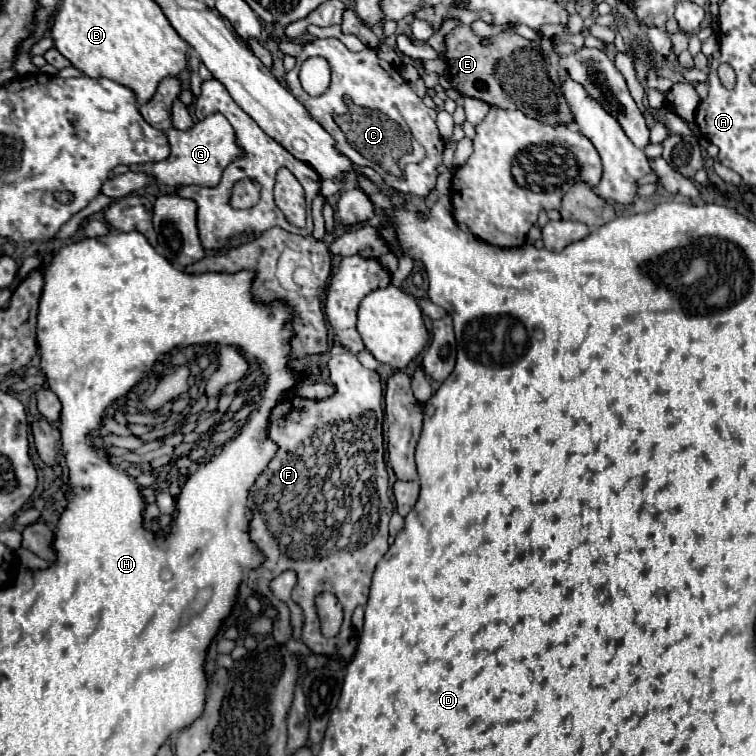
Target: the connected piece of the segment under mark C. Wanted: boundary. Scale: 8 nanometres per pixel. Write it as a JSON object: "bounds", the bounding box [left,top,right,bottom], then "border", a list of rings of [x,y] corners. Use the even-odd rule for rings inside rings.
{"bounds":[285,38,443,198],"border":[[[309,38],[297,64],[285,74],[287,86],[303,102],[309,114],[337,140],[337,150],[355,166],[371,166],[385,184],[401,194],[425,198],[437,182],[437,166],[443,162],[443,138],[439,136],[433,108],[427,108],[413,88],[401,78],[395,66],[377,58],[371,48],[351,52],[337,38]],[[321,56],[331,64],[331,86],[317,98],[305,94],[299,84],[299,68],[311,58]]]}

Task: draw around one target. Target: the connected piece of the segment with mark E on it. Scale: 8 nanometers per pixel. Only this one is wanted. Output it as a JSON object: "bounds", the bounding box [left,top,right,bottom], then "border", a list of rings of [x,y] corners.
{"bounds":[445,24,573,126],"border":[[[459,24],[445,36],[447,78],[461,96],[487,102],[493,108],[521,110],[527,118],[535,118],[549,126],[571,124],[573,114],[561,92],[561,76],[557,60],[547,56],[535,40],[519,34],[499,32],[493,36],[477,36],[471,26]]]}

